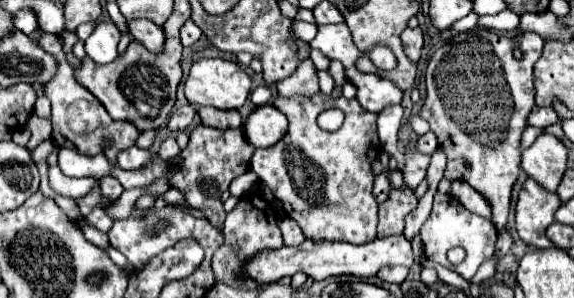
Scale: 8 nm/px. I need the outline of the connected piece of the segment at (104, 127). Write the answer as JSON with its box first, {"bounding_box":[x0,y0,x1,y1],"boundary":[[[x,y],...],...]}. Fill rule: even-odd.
{"bounding_box":[39,33,141,167],"boundary":[[[43,33],[43,37],[39,39],[39,45],[51,53],[57,61],[59,61],[59,69],[55,73],[55,77],[45,85],[45,93],[51,101],[51,121],[53,121],[53,141],[63,147],[65,145],[65,137],[75,145],[77,153],[81,155],[97,155],[97,135],[101,133],[111,133],[113,135],[113,145],[105,149],[107,159],[111,161],[111,165],[117,167],[117,155],[123,149],[129,149],[135,145],[137,137],[141,135],[139,129],[135,129],[135,125],[131,125],[129,121],[113,121],[109,117],[109,113],[103,109],[103,105],[99,101],[95,101],[95,97],[91,97],[91,93],[87,93],[87,89],[83,85],[79,85],[73,77],[73,67],[67,63],[65,53],[61,49],[59,37],[51,35],[51,33]]]}

